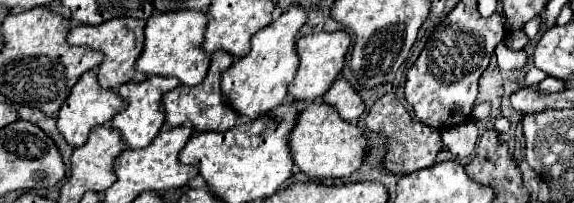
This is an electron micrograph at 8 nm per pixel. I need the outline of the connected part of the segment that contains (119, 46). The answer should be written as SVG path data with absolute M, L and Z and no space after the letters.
M113 18L99 26L75 26L67 34L67 42L71 46L87 46L103 54L103 62L97 68L97 80L107 90L117 90L127 82L143 82L147 76L139 74L133 64L143 50L143 28L145 20L139 18Z

